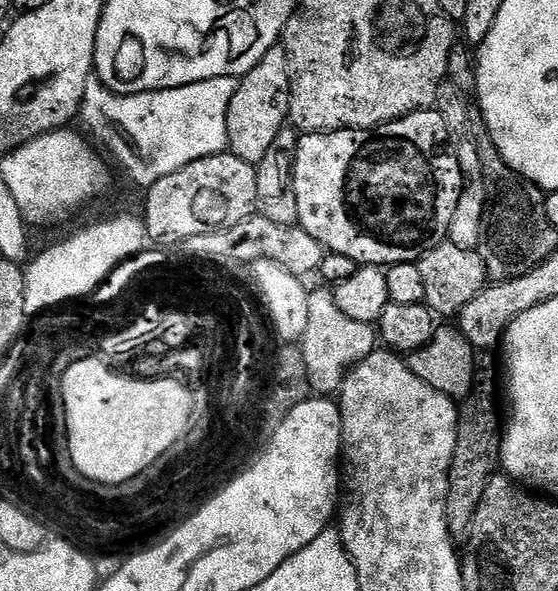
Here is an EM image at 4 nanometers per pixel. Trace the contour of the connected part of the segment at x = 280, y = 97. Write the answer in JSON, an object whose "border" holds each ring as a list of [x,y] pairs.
{"border":[[[277,44],[270,48],[270,52],[266,52],[266,56],[262,56],[262,60],[249,74],[245,74],[237,81],[234,100],[230,100],[230,108],[226,112],[226,132],[230,153],[247,162],[259,164],[269,151],[270,144],[274,144],[274,140],[277,139],[278,132],[285,129],[289,121],[288,105],[291,99],[292,89],[288,83],[288,57],[283,45]]]}

